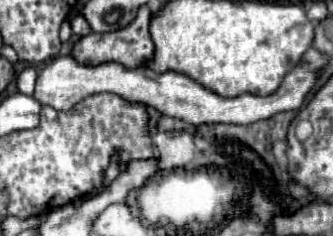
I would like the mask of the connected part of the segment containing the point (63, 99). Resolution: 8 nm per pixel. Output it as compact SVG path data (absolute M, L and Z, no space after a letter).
M61 55L39 69L33 97L43 105L51 105L53 109L67 111L73 105L77 105L81 99L85 99L93 93L111 91L111 93L125 97L127 101L145 103L149 107L155 107L163 115L181 119L191 125L203 125L203 123L243 123L243 125L247 125L247 123L255 123L261 119L269 119L281 111L299 109L305 95L313 87L313 83L315 83L315 73L311 73L307 67L295 67L293 71L289 71L285 75L279 89L271 95L261 97L261 95L245 93L239 97L221 97L221 95L205 89L203 85L195 83L187 75L181 75L175 71L155 73L149 67L125 69L119 63L103 63L97 67L87 67L87 65L79 65L69 55Z

